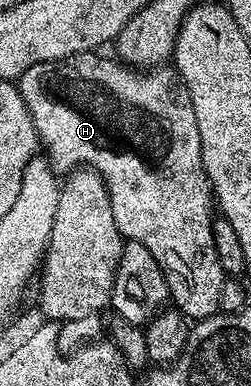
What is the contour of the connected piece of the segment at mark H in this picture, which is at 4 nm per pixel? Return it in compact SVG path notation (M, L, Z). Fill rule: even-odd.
M92 51L62 61L39 62L23 71L17 90L27 103L40 148L54 170L65 175L78 166L88 166L102 177L122 238L143 243L155 255L155 263L167 279L172 304L182 317L196 323L218 312L219 291L223 291L227 274L219 263L219 251L215 251L215 198L203 167L191 95L176 68L134 67L99 54Z

